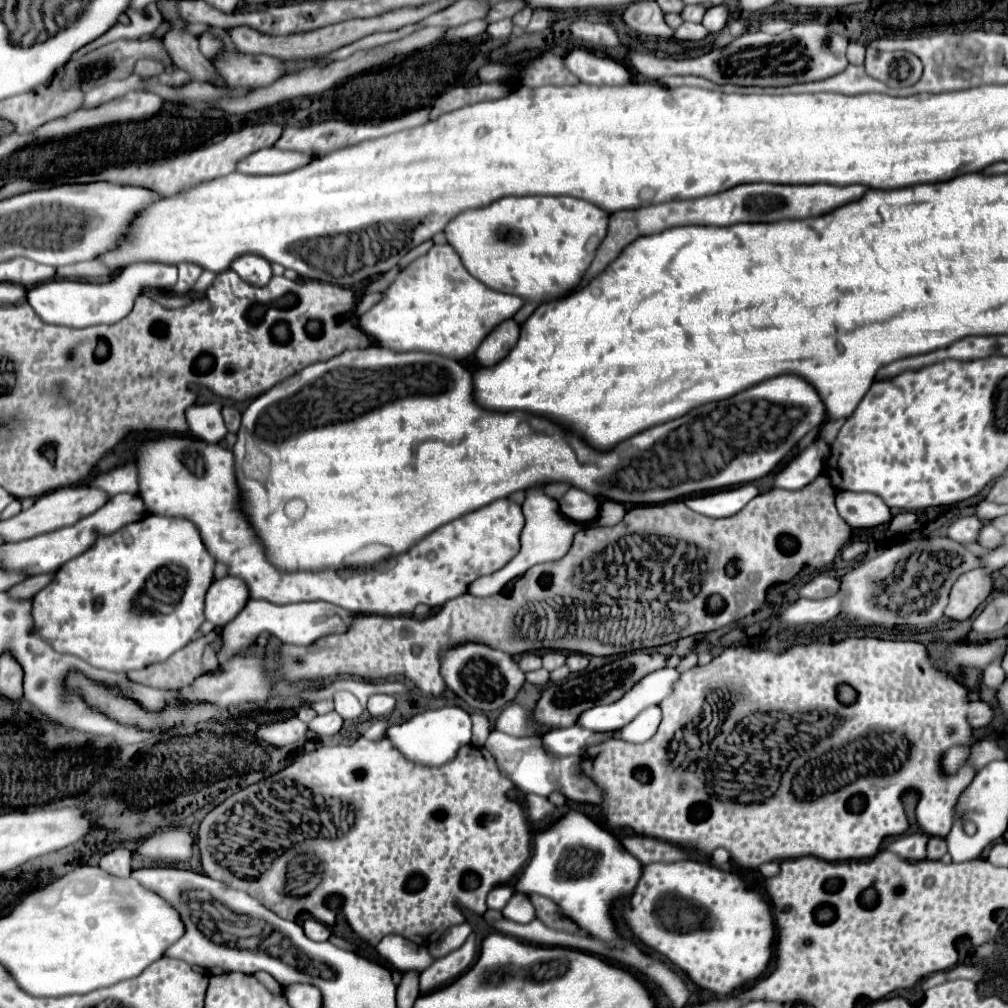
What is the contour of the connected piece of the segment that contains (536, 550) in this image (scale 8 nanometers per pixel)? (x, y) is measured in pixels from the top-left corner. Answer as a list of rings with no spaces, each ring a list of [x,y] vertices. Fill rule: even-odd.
[[[536,484],[532,488],[526,490],[526,500],[522,504],[522,510],[524,510],[524,516],[526,516],[526,526],[520,534],[520,542],[522,542],[522,548],[520,552],[498,572],[494,572],[492,576],[482,576],[478,580],[474,580],[470,586],[468,586],[468,592],[472,596],[490,596],[490,594],[496,594],[500,592],[510,580],[522,576],[528,568],[532,568],[534,564],[544,564],[544,562],[554,562],[554,560],[560,560],[572,546],[572,538],[574,534],[580,530],[580,524],[572,522],[570,518],[564,518],[562,512],[560,512],[560,506],[558,506],[558,500],[550,498],[548,494],[544,494],[544,484]]]

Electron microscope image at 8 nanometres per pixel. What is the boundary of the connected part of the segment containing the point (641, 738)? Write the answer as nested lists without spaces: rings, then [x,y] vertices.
[[[650,706],[642,710],[630,724],[626,724],[622,730],[618,730],[618,738],[624,738],[628,742],[646,742],[656,734],[656,728],[660,724],[660,708]]]

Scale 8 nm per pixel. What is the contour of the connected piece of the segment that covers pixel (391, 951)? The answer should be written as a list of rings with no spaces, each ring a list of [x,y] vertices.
[[[384,936],[378,946],[376,952],[398,972],[404,970],[424,970],[426,966],[432,964],[432,958],[428,954],[426,948],[416,946],[414,942],[402,938],[402,936]]]

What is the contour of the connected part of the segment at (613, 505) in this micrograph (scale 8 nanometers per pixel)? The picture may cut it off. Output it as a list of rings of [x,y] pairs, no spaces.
[[[604,500],[598,512],[596,524],[600,526],[613,526],[618,524],[626,514],[625,505],[611,500]]]

